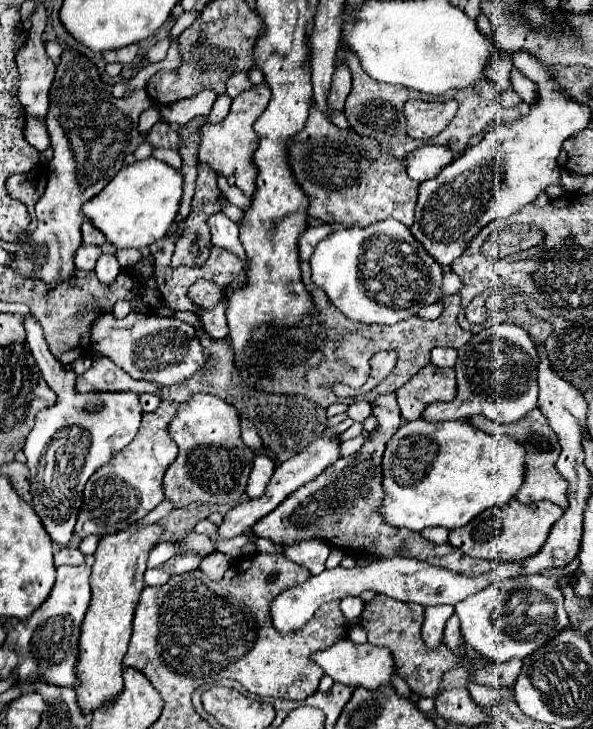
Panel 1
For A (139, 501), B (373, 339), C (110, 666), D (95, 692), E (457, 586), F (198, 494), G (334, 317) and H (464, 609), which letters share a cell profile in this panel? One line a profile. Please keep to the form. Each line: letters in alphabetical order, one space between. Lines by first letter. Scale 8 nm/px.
A
B G
C D
E
F
H

